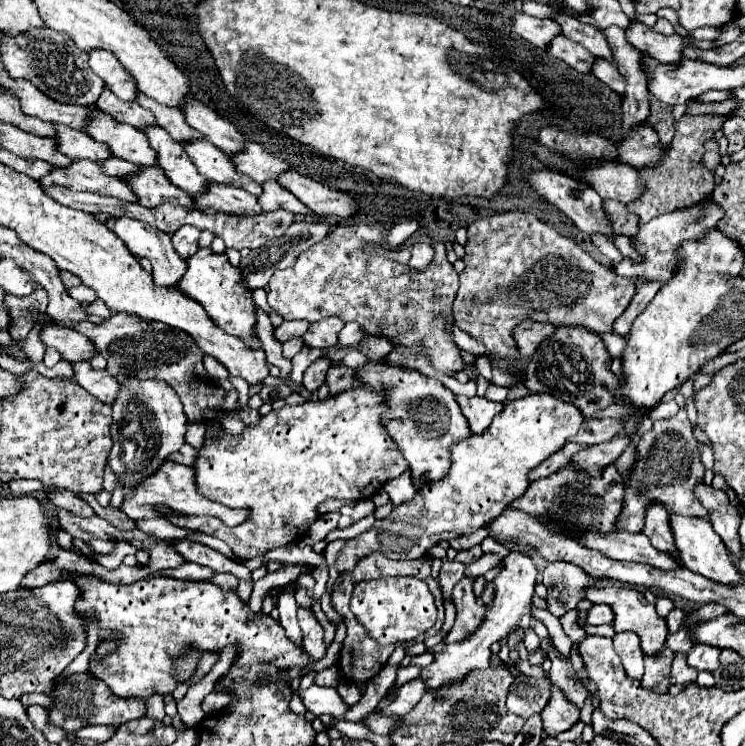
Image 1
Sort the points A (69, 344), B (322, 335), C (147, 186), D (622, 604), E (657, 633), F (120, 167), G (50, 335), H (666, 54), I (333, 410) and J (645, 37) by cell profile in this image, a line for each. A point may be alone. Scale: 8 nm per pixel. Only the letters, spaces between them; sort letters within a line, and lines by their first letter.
A G
B
C
D E
F
H J
I

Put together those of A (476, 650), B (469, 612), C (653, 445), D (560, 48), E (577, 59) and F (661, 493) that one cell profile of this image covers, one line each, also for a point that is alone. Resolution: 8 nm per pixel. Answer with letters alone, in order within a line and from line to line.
A
B
C F
D E

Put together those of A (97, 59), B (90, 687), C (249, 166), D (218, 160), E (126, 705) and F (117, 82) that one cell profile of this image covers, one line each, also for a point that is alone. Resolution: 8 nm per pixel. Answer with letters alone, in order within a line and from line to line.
A F
B E
C
D

